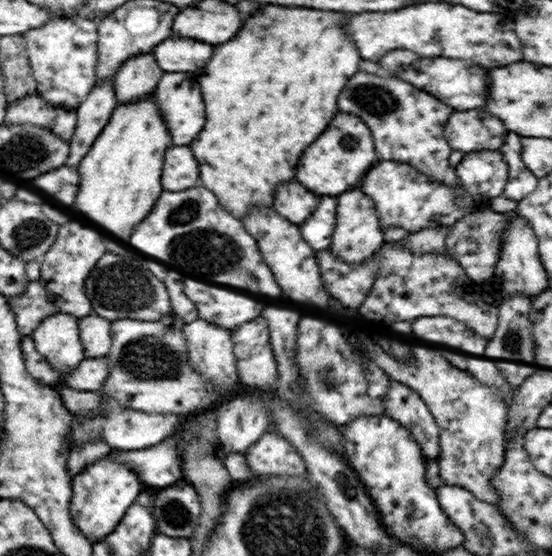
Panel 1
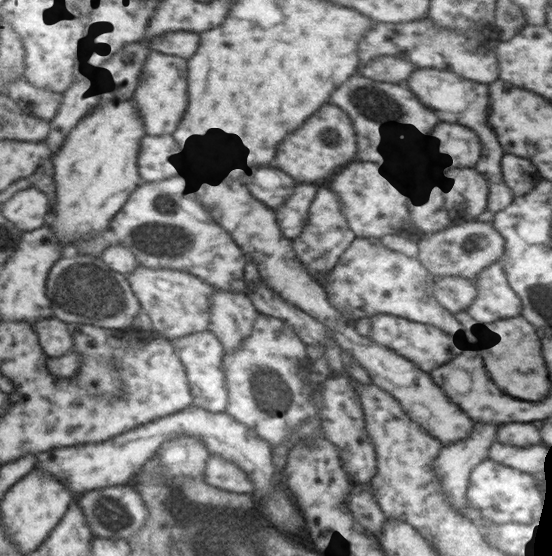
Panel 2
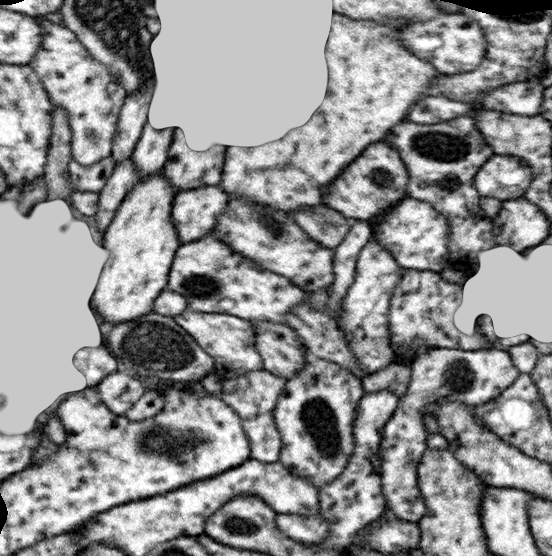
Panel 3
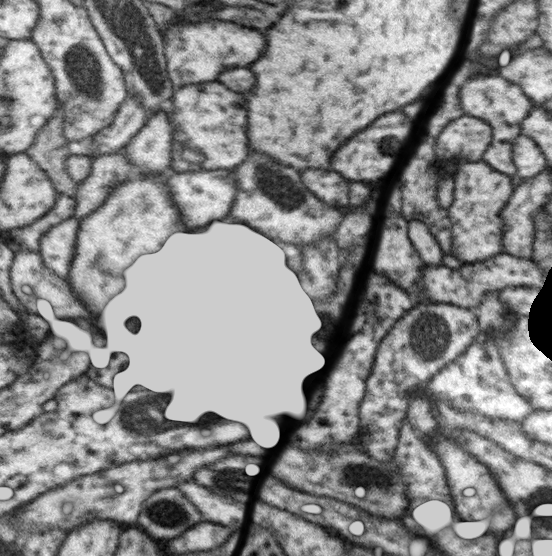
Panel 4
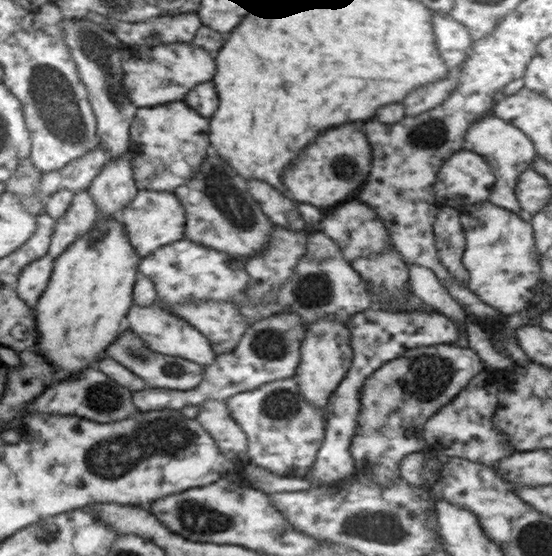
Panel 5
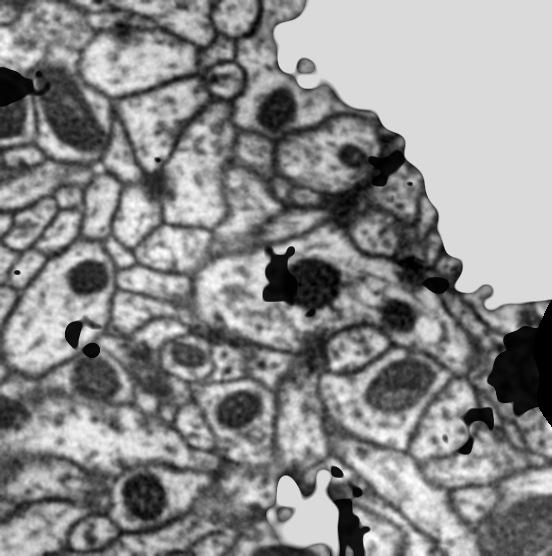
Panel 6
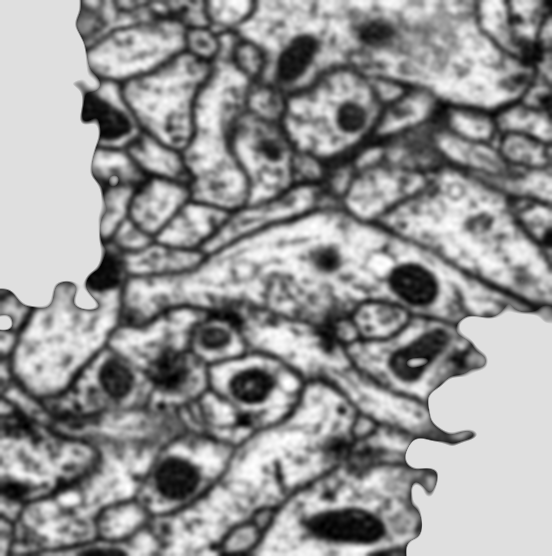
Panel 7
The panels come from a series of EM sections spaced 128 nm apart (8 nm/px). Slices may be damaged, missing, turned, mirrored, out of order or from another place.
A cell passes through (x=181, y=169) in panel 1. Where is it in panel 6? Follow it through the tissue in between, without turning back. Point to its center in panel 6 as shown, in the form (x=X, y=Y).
(x=139, y=212)

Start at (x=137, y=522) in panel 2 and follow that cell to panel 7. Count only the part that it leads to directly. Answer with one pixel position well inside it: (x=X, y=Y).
(x=117, y=523)

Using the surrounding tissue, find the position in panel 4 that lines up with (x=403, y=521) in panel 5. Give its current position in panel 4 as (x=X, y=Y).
(x=399, y=480)

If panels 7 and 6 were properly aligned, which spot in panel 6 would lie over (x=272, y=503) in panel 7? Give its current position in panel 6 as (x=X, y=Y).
(x=227, y=533)

